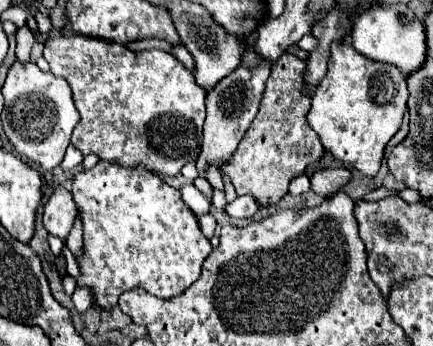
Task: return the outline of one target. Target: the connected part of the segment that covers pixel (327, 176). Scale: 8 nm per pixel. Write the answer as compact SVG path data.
M340 167L340 169L324 169L312 175L312 191L318 195L332 195L338 189L342 189L348 181L352 179L350 171Z

